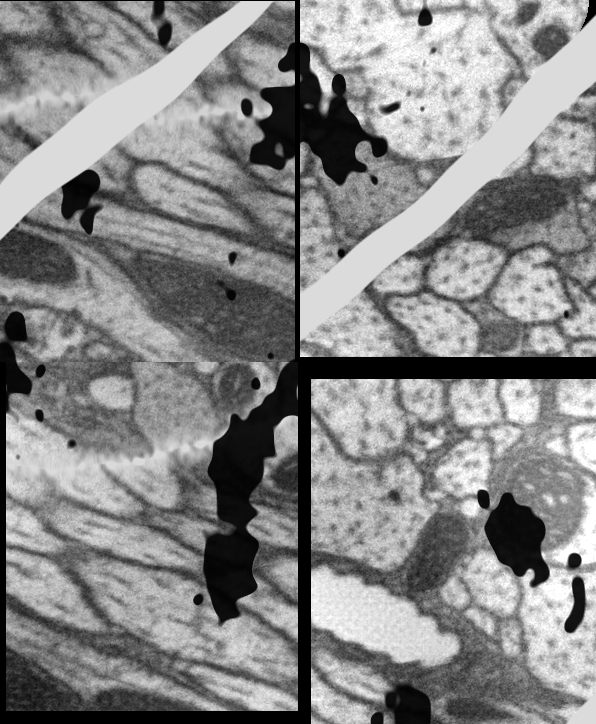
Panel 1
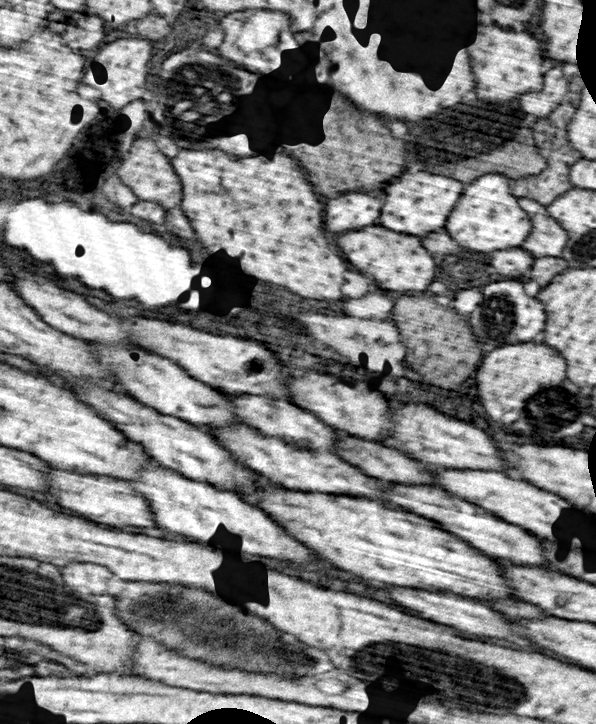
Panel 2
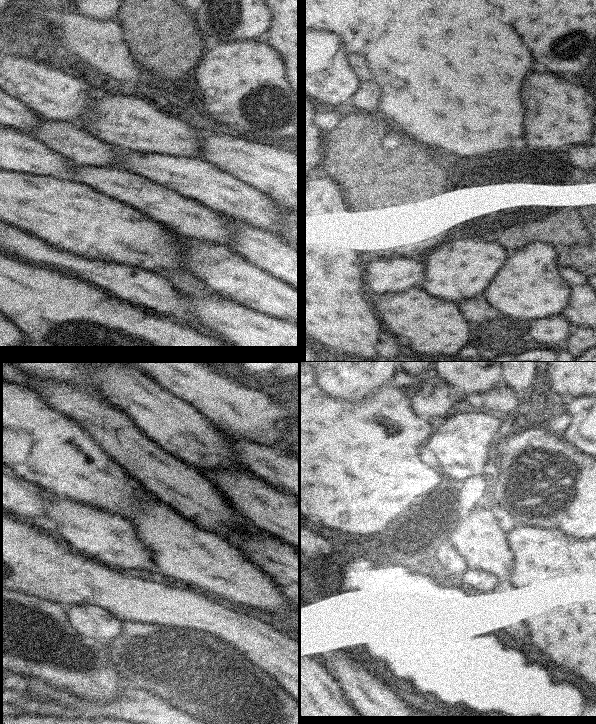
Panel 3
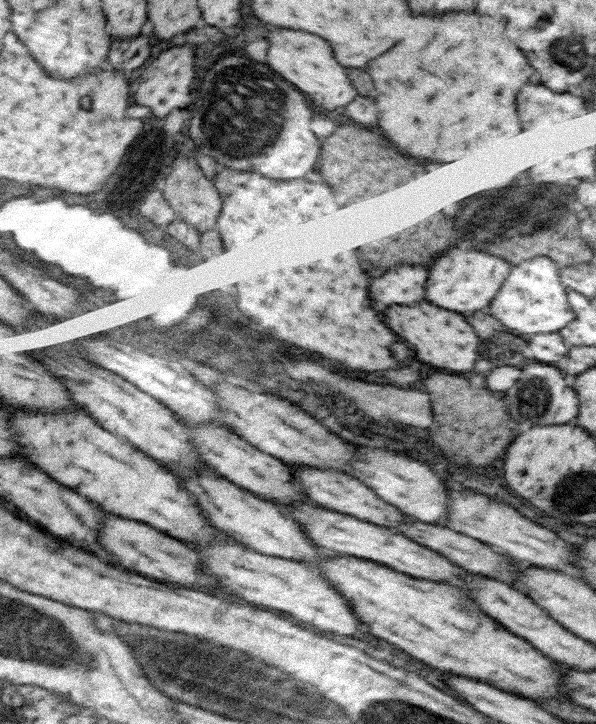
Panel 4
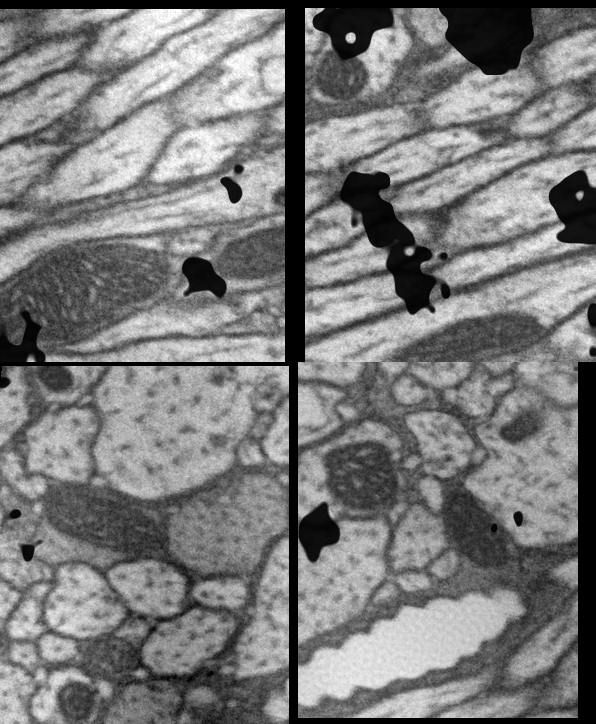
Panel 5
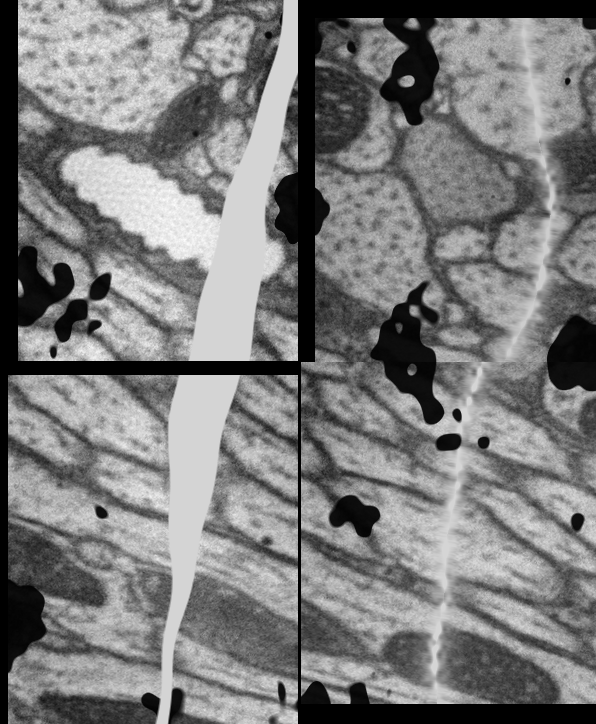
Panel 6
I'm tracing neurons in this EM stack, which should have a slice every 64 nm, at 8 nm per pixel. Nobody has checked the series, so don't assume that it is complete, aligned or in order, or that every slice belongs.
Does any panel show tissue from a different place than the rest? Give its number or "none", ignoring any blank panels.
none

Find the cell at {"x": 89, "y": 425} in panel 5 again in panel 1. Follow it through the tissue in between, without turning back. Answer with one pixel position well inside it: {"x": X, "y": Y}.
{"x": 568, "y": 149}

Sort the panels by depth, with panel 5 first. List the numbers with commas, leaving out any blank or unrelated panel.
5, 3, 2, 6, 4, 1

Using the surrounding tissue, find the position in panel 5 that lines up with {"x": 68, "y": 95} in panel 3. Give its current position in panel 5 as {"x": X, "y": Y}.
{"x": 538, "y": 66}

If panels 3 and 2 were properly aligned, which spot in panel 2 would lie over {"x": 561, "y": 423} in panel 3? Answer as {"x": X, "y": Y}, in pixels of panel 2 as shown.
{"x": 211, "y": 39}

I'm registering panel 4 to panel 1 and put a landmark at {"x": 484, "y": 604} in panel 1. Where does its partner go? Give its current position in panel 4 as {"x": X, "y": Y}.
{"x": 189, "y": 221}

